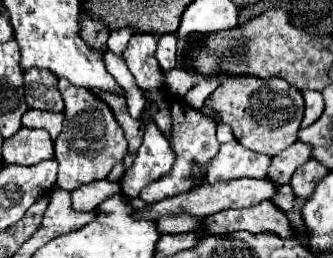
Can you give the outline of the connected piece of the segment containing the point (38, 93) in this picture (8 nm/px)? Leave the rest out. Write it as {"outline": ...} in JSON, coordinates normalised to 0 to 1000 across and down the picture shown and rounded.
{"outline":[[[75,275],[75,391],[93,422],[189,430],[189,384],[171,353],[171,298],[147,275]]]}

